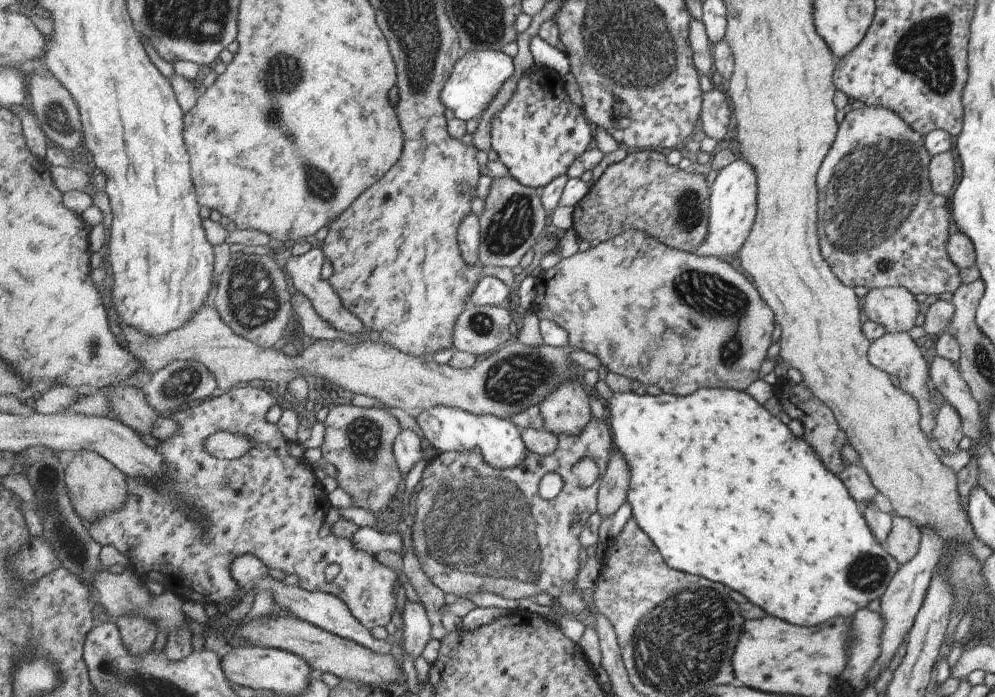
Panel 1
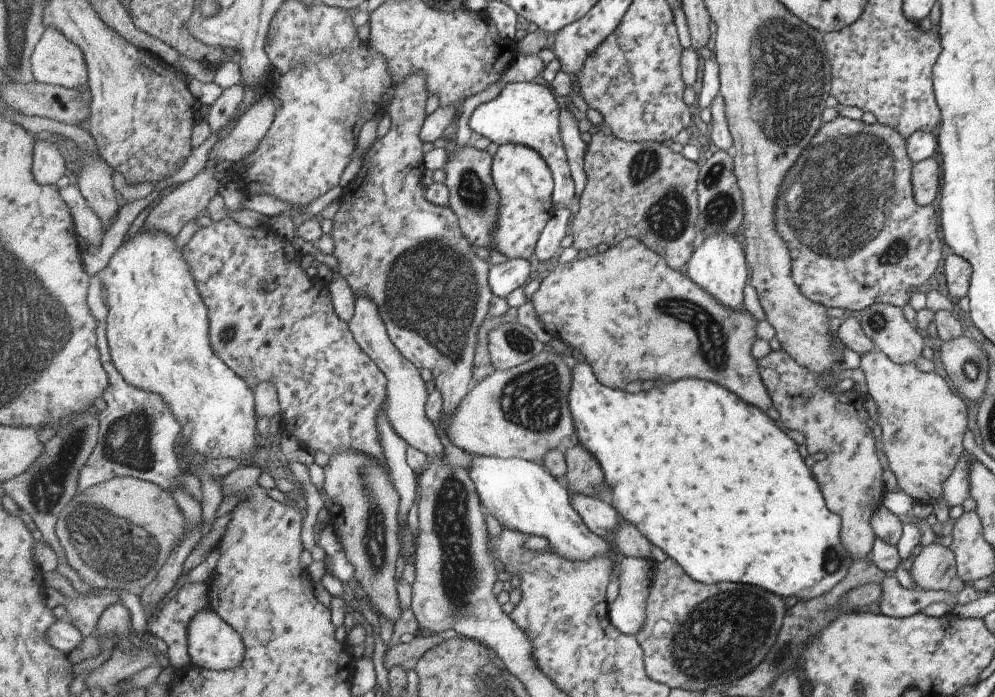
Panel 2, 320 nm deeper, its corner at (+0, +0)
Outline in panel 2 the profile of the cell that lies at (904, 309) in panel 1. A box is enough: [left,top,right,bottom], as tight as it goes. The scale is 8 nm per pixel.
[859,303,924,364]

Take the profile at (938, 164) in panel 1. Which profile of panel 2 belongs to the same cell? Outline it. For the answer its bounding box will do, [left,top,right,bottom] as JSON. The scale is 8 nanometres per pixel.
[910,157,939,206]

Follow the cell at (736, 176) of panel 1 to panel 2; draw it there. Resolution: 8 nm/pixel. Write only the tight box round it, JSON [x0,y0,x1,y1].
[685,232,749,312]

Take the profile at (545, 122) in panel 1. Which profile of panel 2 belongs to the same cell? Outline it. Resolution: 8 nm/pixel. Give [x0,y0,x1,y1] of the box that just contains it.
[492,143,556,259]

